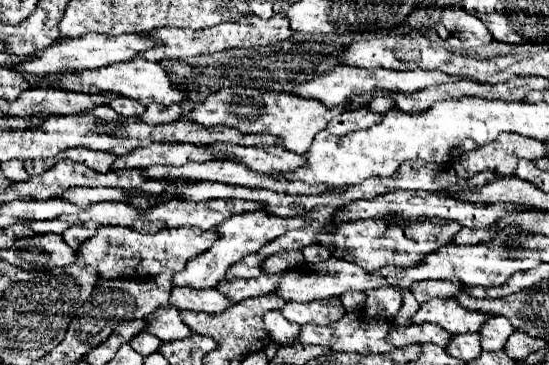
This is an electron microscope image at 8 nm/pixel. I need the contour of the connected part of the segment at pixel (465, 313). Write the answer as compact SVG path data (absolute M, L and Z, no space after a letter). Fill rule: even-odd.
M431 299L419 307L419 311L411 317L411 323L437 323L445 331L457 333L473 333L479 331L483 321L487 321L491 313L469 311L459 307L455 299Z

